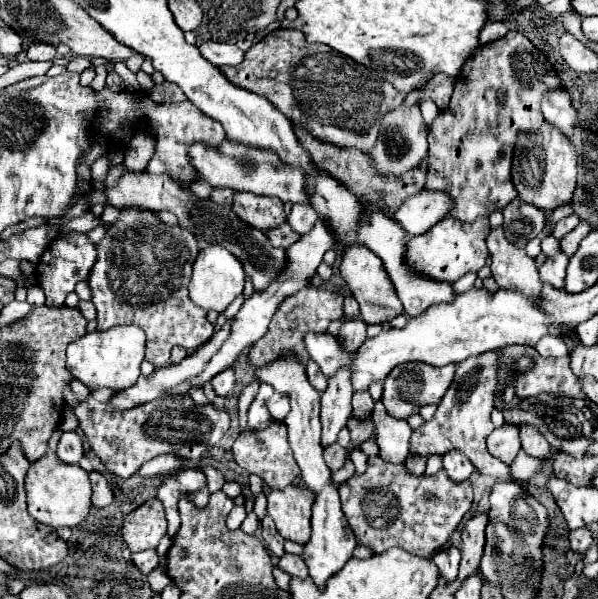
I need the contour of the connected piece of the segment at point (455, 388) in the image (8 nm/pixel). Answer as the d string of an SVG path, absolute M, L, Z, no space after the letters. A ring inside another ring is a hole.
M494 349L478 357L468 357L466 361L458 363L454 381L446 391L446 395L442 397L442 401L438 403L438 411L434 419L428 421L422 429L416 429L412 433L412 439L410 439L412 455L424 455L424 457L432 453L444 455L454 447L454 449L460 449L482 475L494 477L496 481L514 481L510 475L510 467L494 459L486 447L486 435L494 431L490 413L494 409L494 397L498 387L498 369L500 369L498 359L500 359L498 349Z

